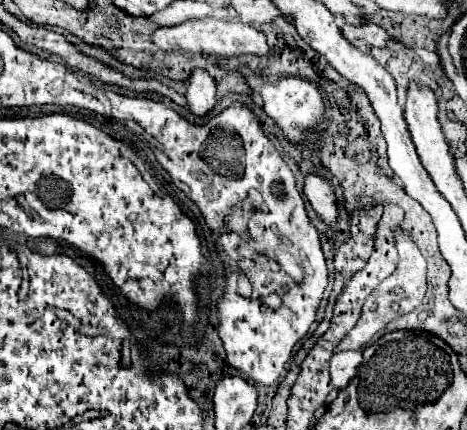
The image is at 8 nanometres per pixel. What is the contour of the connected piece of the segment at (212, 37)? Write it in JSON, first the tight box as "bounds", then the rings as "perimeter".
{"bounds":[152,18,268,56],"perimeter":[[[198,18],[198,20],[188,20],[176,26],[166,26],[166,28],[158,28],[152,34],[152,40],[158,44],[160,50],[174,50],[174,48],[182,48],[184,52],[202,52],[202,54],[220,54],[220,56],[234,56],[234,54],[242,54],[242,52],[250,52],[250,54],[266,54],[268,52],[268,44],[266,44],[266,36],[262,32],[258,32],[256,28],[242,24],[242,22],[224,22],[224,20],[216,20],[216,18]]]}

